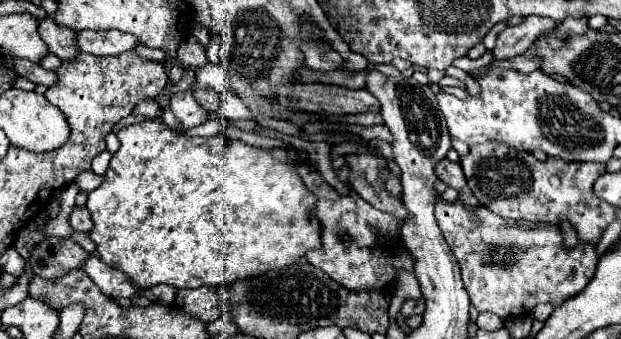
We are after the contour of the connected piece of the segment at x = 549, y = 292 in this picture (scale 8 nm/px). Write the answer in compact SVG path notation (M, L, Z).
M437 201L437 205L435 205L437 225L441 227L449 249L453 251L453 255L459 261L463 285L471 297L471 303L477 307L479 313L491 311L491 313L499 315L501 319L507 319L507 317L515 317L515 315L531 311L537 303L551 303L555 307L555 305L561 305L565 299L583 291L585 285L595 275L595 267L597 267L599 259L597 259L593 245L583 243L583 247L575 247L571 251L563 249L561 247L561 241L563 241L561 229L557 229L557 225L507 221L507 219L491 213L485 207L477 207L475 215L479 217L479 223L475 223L471 219L471 211L465 209L459 201L457 203Z

